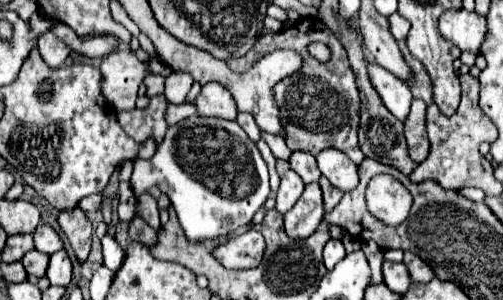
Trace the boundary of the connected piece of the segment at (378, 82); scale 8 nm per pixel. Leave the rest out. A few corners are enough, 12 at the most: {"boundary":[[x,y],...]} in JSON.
{"boundary":[[379,65],[369,77],[385,107],[403,121],[411,107],[411,89]]}

